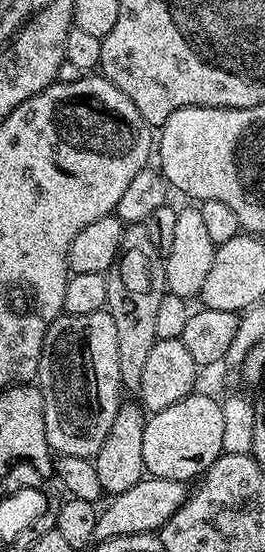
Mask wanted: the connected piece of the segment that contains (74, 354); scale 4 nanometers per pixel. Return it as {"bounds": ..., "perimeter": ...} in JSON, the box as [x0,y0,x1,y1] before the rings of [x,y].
{"bounds":[36,311,121,459],"perimeter":[[[99,311],[88,315],[59,315],[45,326],[36,384],[44,399],[44,431],[55,454],[91,459],[98,456],[100,447],[104,447],[104,439],[108,439],[112,419],[116,419],[121,383],[116,323],[112,323],[110,313]]]}

